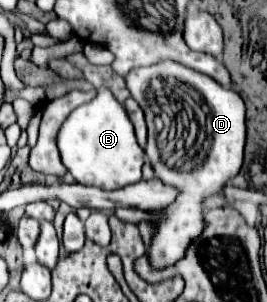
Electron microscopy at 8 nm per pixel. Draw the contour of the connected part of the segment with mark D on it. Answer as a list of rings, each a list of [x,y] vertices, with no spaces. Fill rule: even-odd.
[[[169,59],[167,63],[161,63],[161,65],[131,69],[125,75],[125,85],[127,89],[137,89],[133,97],[145,113],[145,121],[149,129],[149,143],[145,153],[151,161],[155,177],[163,181],[165,185],[179,189],[181,195],[171,205],[159,211],[117,209],[115,215],[121,221],[129,221],[135,225],[139,223],[151,225],[153,235],[147,249],[147,257],[153,269],[165,269],[181,261],[185,257],[187,247],[193,243],[193,239],[197,239],[205,231],[203,201],[207,197],[219,195],[225,183],[241,171],[243,147],[245,147],[245,103],[235,91],[221,87],[209,75],[203,75],[195,69],[183,67],[181,63],[169,61]],[[191,111],[193,111],[193,117],[187,117],[187,113]],[[157,137],[169,139],[169,143],[159,143],[159,147],[165,153],[173,155],[173,159],[165,159],[167,163],[175,163],[177,167],[181,167],[179,163],[181,161],[185,163],[185,151],[187,151],[187,159],[191,161],[191,165],[197,163],[197,157],[201,157],[199,165],[193,165],[191,171],[167,167],[167,163],[161,159],[161,153],[157,149]],[[177,139],[183,139],[183,141],[179,143]],[[189,139],[195,139],[195,141],[189,143]]]

